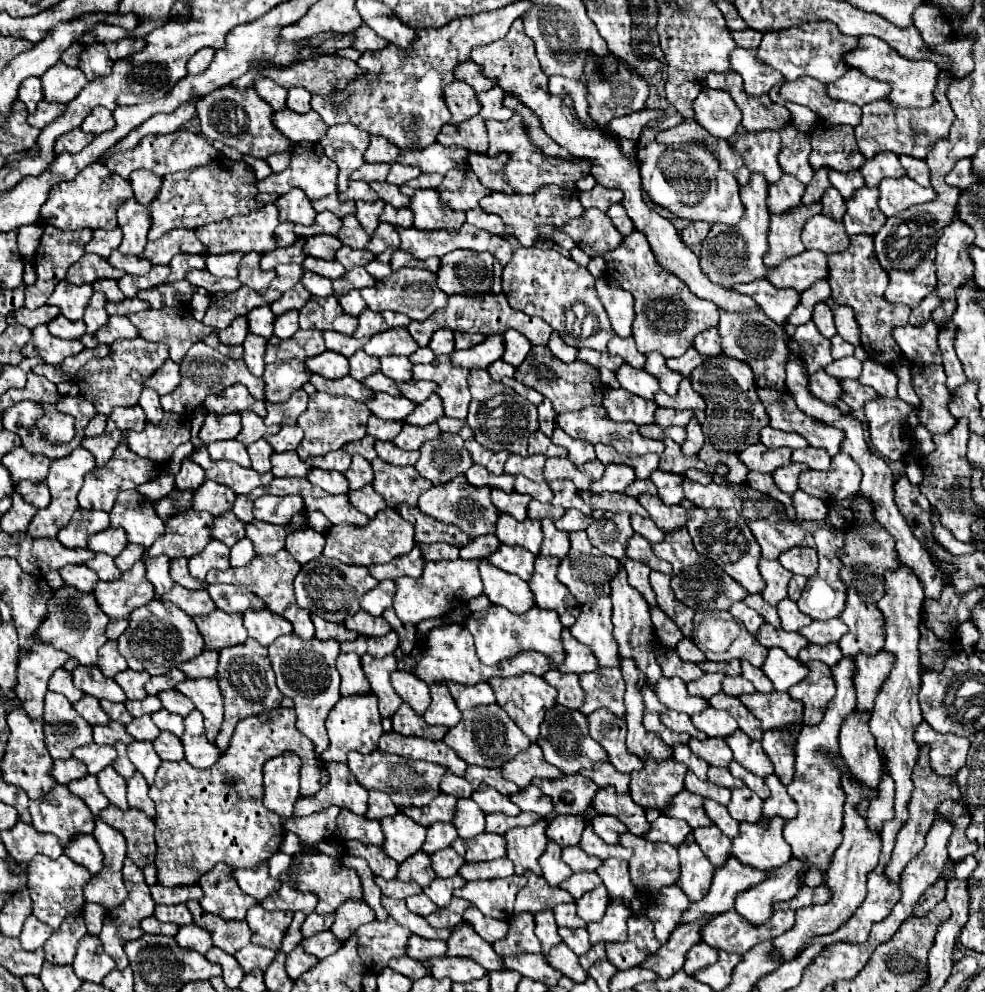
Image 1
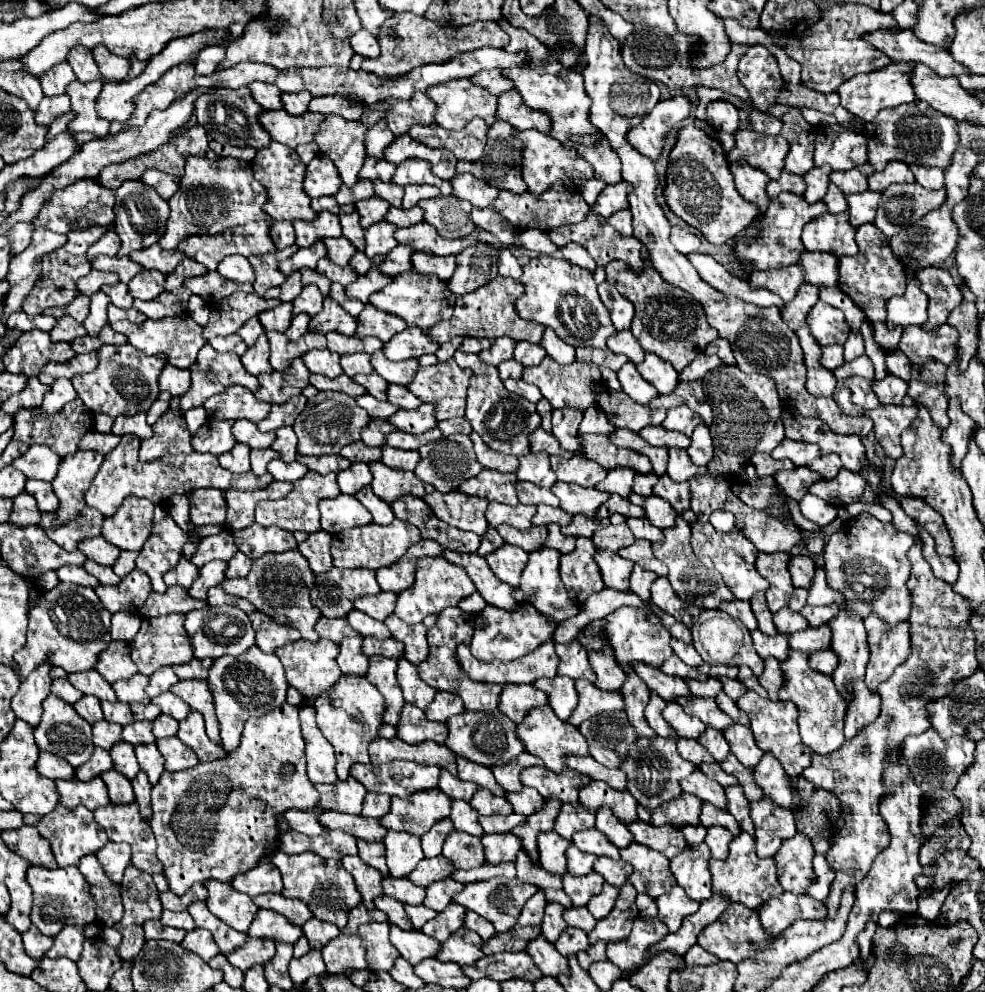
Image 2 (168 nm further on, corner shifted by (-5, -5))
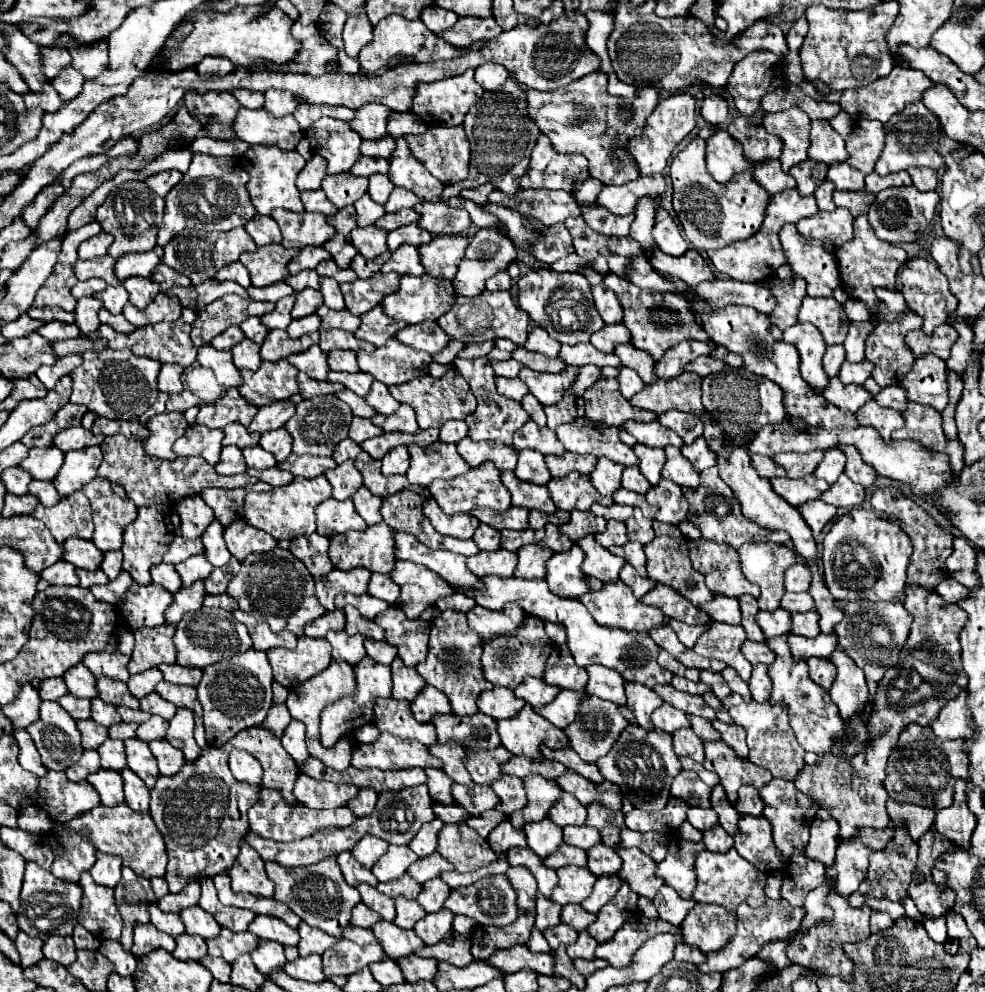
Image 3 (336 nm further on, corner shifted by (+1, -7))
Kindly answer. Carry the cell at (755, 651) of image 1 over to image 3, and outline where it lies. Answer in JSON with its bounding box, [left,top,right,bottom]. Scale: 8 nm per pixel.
[693,623,753,681]

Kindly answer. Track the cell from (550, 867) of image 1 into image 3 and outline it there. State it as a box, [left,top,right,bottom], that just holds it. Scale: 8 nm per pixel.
[523,817,563,857]

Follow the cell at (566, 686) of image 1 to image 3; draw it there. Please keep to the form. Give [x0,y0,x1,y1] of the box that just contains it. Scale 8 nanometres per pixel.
[513,677,559,707]

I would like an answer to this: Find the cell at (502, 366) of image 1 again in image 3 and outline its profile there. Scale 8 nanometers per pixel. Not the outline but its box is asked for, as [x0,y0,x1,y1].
[491,359,521,377]

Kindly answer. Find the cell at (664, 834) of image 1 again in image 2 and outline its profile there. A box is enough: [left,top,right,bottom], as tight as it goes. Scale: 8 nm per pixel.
[627,821,687,859]

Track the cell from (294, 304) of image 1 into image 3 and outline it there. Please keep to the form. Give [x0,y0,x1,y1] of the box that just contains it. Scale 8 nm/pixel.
[291,289,323,319]

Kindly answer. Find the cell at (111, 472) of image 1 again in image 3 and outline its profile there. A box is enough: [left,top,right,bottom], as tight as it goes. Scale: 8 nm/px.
[97,435,257,507]

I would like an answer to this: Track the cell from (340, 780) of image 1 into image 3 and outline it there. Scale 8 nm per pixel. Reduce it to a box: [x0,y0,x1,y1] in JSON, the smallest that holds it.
[295,775,359,809]

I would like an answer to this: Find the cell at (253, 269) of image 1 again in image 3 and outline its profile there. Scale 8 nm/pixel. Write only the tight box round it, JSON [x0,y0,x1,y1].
[241,245,299,287]

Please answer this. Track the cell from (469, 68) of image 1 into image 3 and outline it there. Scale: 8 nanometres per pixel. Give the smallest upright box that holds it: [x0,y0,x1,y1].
[475,63,509,89]

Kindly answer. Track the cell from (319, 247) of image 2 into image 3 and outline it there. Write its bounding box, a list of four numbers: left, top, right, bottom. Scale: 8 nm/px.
[289,247,331,275]

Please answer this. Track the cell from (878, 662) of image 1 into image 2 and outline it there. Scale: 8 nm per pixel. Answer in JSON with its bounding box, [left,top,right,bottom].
[865,615,911,693]

